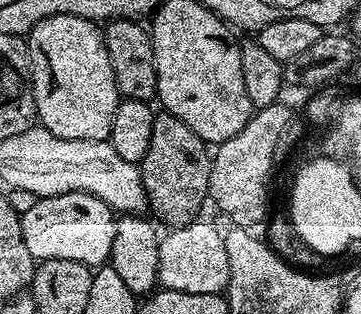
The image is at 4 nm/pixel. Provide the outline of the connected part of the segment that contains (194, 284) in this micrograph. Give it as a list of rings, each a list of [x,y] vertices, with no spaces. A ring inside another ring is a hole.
[[[205,219],[167,232],[158,247],[158,285],[185,293],[221,294],[230,283],[228,251],[223,234],[217,233]]]

